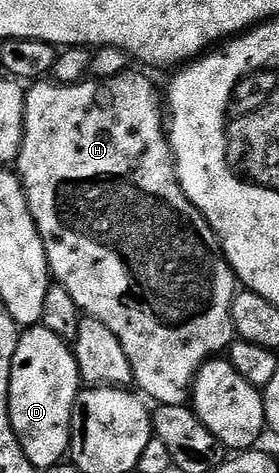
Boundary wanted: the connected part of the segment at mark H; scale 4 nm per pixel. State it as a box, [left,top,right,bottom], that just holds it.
[17,71,237,405]

